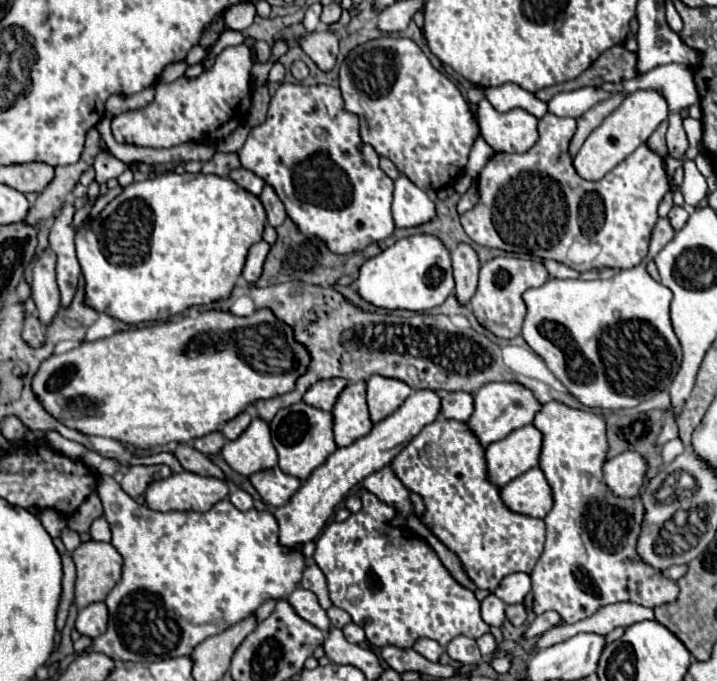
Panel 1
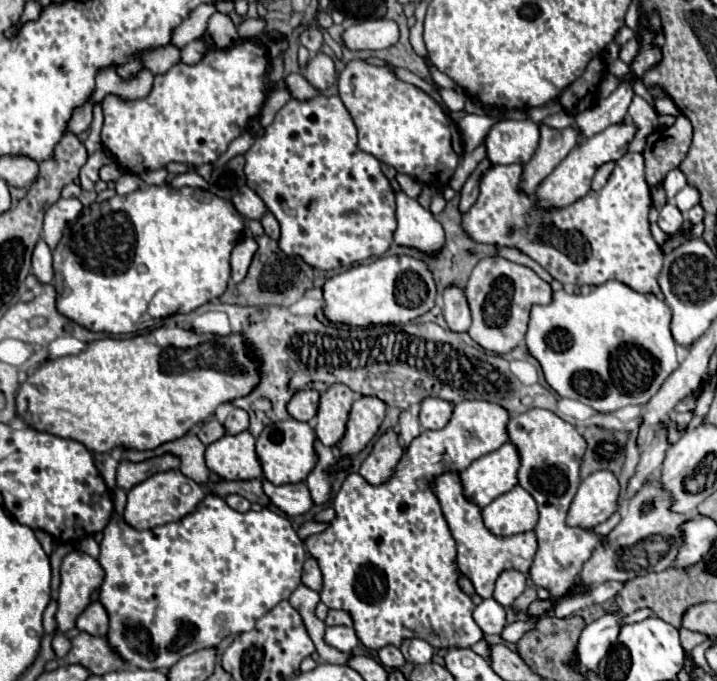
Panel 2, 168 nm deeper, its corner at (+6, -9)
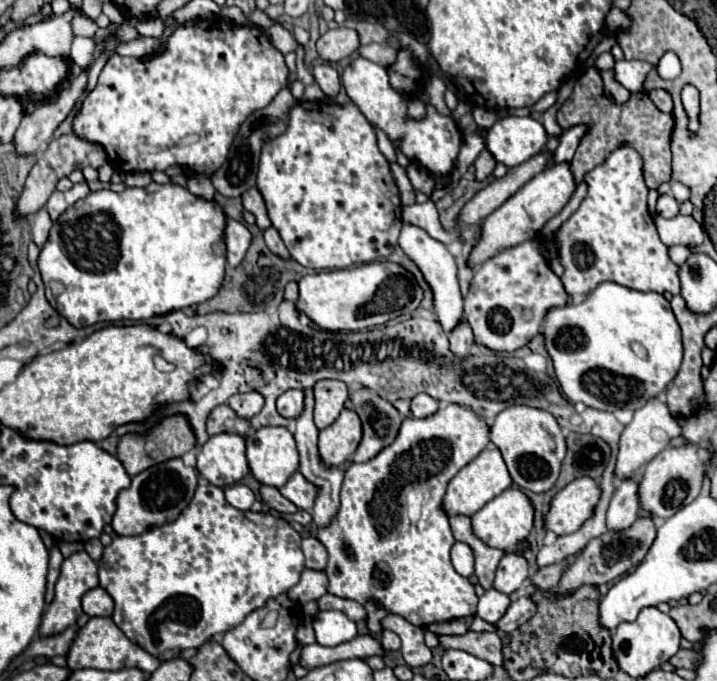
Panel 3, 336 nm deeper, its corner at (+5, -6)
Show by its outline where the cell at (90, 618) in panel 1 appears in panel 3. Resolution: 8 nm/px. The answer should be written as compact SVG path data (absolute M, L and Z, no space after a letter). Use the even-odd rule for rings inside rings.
M95 587L83 595L83 611L89 617L111 617L113 599L103 587Z

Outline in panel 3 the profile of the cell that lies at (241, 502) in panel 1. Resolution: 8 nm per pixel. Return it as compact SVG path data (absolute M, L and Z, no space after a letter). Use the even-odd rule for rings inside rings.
M237 483L237 485L231 485L225 489L225 499L235 507L235 509L241 509L241 511L247 511L251 509L253 501L255 501L255 493L243 485L243 483Z

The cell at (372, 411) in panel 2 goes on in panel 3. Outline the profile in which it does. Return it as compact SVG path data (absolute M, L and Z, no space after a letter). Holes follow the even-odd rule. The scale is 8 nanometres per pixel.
M343 409L341 415L319 431L319 459L327 467L341 467L361 441L361 421L355 411Z

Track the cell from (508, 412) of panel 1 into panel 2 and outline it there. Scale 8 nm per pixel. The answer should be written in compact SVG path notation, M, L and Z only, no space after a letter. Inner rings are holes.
M458 402L450 422L442 430L428 430L410 444L408 452L404 452L402 460L398 462L396 474L386 484L372 486L360 474L348 474L334 498L336 518L332 520L330 528L304 540L308 554L318 562L324 576L320 600L328 608L346 610L352 616L356 636L366 648L380 650L386 644L400 646L400 642L406 638L420 638L436 650L452 650L470 648L484 636L472 618L474 602L458 588L456 544L450 536L440 504L430 490L430 482L442 472L462 472L480 456L506 444L508 418L508 410L496 406L494 402Z

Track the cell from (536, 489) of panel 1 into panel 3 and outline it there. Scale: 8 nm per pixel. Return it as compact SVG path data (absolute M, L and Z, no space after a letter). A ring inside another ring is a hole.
M513 487L505 489L501 495L491 499L471 517L471 529L475 537L479 537L485 545L503 551L513 551L521 541L525 541L531 527L533 527L533 505L523 491Z

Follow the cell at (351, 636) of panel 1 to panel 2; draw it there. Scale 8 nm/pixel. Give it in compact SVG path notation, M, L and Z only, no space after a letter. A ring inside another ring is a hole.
M330 626L330 628L326 628L324 640L326 640L326 644L338 648L340 652L352 652L352 648L356 648L356 644L358 644L354 628L348 628L348 626Z

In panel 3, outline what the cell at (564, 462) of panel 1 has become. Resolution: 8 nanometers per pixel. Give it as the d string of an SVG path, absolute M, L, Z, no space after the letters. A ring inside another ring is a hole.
M525 405L507 407L491 421L489 439L501 451L507 471L519 487L533 493L543 493L555 485L567 447L565 437L551 413Z

